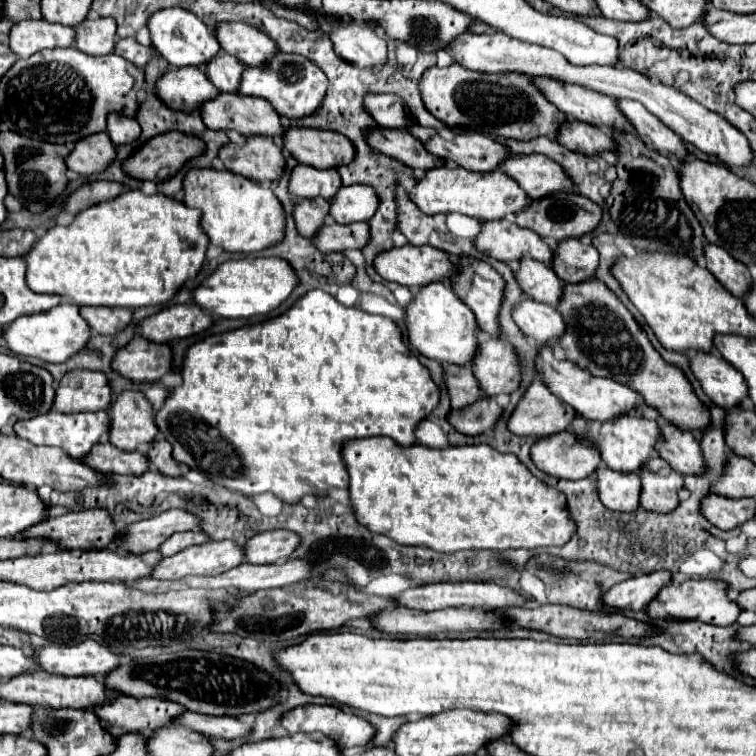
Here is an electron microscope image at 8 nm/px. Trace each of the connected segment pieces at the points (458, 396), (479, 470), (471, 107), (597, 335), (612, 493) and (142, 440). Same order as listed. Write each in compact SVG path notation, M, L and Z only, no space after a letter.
M442 365L442 369L452 409L462 409L476 401L476 397L484 397L476 385L470 365Z
M390 437L354 439L342 445L342 461L350 475L348 493L354 517L372 533L382 533L400 545L430 547L440 553L462 549L540 549L564 545L574 533L574 521L568 517L564 495L538 481L510 453L500 453L490 445L458 445L430 449L424 445L400 447Z
M452 63L450 67L430 67L420 83L420 97L426 109L448 127L464 127L470 131L502 135L512 139L534 139L540 135L554 137L564 121L564 113L540 95L530 75L520 73L480 73Z
M586 279L576 285L564 285L556 311L566 323L566 331L560 335L558 345L570 361L576 361L576 365L596 373L596 377L610 377L638 391L646 405L658 409L660 415L674 425L700 431L710 423L708 409L698 401L684 373L660 357L630 311L602 281Z
M604 463L596 467L596 485L600 501L612 511L636 511L640 497L638 473L620 473L608 469Z
M122 391L108 407L110 443L124 451L146 449L148 441L158 435L154 409L140 391Z

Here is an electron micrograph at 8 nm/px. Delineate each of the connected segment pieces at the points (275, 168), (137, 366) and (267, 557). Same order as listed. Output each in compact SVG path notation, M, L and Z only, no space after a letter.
M268 135L246 137L244 145L226 143L218 149L224 169L248 177L252 181L276 181L284 173L282 149Z
M134 337L114 353L112 369L134 383L156 383L172 369L172 351L164 343Z
M286 529L264 531L248 539L246 561L248 563L280 563L286 561L300 545L300 537Z

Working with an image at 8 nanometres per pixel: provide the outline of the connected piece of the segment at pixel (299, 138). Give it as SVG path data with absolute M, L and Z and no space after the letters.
M288 127L282 135L282 147L298 161L318 169L340 167L352 161L352 143L328 129Z

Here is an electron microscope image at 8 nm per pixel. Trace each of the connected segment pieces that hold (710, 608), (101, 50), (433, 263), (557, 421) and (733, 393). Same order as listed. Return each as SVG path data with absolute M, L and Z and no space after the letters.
M698 579L684 581L682 585L668 585L660 591L660 597L648 605L652 619L700 619L710 625L730 625L738 619L740 607L730 597L730 585L722 579Z
M100 17L100 19L94 19L94 21L86 19L80 25L76 25L74 31L76 31L76 49L80 49L88 55L96 55L96 57L112 53L114 43L116 43L116 21L112 17Z
M402 245L382 251L374 259L374 269L382 279L406 285L410 289L432 281L450 283L448 279L456 273L456 267L452 261L448 261L448 255L430 245Z
M536 379L518 401L506 425L514 435L546 437L550 433L566 431L574 417L576 411L570 405L564 405L540 379Z
M716 353L692 355L690 369L700 381L704 393L724 409L736 407L748 395L742 375Z

